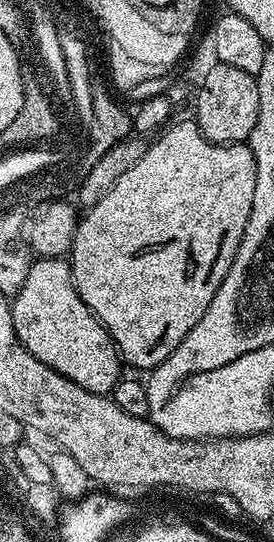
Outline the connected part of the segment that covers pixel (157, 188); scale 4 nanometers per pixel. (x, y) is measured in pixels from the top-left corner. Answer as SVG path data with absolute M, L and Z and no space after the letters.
M197 121L178 122L167 125L146 147L144 156L124 172L112 184L112 192L100 200L100 204L89 207L81 215L78 231L74 233L74 243L70 245L68 261L70 271L76 284L76 292L84 304L99 318L104 324L106 331L112 336L112 340L118 345L118 353L122 356L122 361L127 367L135 366L138 370L149 372L158 366L192 332L192 328L208 312L208 304L212 304L212 296L216 296L216 288L224 280L236 252L240 248L240 240L244 236L244 228L248 224L248 216L252 212L252 196L256 196L256 160L249 145L235 144L232 146L221 146L218 142L210 142L202 134Z

